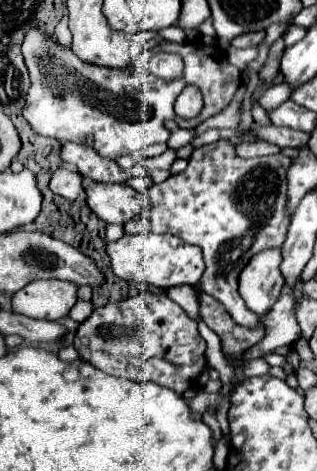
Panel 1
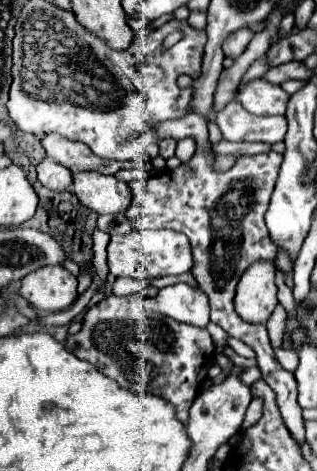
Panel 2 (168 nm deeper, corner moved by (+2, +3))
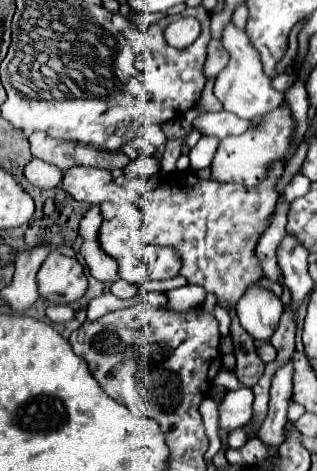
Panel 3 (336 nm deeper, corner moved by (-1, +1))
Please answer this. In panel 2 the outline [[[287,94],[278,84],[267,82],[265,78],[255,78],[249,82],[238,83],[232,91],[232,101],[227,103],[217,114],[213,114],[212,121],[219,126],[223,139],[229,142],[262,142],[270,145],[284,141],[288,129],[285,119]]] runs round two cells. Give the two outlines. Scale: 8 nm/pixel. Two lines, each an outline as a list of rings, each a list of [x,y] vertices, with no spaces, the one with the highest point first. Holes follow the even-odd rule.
[[[255,78],[238,83],[232,91],[232,101],[239,103],[247,112],[257,116],[284,115],[290,94],[278,84],[265,78]]]
[[[235,101],[213,114],[223,139],[229,142],[262,142],[270,145],[284,141],[288,129],[285,115],[257,116],[250,114]]]

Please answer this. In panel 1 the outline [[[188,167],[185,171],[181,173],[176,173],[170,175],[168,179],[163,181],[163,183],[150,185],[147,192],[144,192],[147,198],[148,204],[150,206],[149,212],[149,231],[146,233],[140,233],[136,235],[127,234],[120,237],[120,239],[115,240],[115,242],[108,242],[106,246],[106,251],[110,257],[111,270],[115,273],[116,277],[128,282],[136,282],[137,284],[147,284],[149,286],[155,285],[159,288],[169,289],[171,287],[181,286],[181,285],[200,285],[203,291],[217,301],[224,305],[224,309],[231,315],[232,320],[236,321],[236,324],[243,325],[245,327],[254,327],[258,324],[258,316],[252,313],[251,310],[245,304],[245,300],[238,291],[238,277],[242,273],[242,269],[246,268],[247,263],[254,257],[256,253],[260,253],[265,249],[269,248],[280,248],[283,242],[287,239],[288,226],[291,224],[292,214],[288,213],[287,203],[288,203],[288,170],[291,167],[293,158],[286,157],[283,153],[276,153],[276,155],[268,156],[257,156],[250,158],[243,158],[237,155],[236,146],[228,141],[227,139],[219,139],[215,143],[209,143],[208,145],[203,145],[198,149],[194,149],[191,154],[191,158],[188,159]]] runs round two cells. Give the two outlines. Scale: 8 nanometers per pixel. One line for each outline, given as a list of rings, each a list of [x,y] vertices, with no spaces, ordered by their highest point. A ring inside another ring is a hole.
[[[219,139],[215,143],[194,149],[188,160],[189,166],[185,171],[170,175],[163,183],[150,185],[148,191],[144,192],[150,206],[148,229],[152,233],[175,235],[183,242],[199,246],[206,265],[198,283],[200,288],[223,304],[236,324],[254,327],[258,324],[258,316],[249,310],[239,294],[238,277],[256,253],[269,248],[280,248],[287,239],[292,218],[287,208],[287,176],[293,158],[286,157],[283,153],[243,158],[237,155],[236,146],[231,141]]]
[[[150,231],[136,235],[125,233],[115,242],[108,242],[106,251],[110,257],[112,273],[115,273],[116,277],[137,284],[163,287],[166,290],[181,285],[197,286],[206,269],[199,246],[183,242],[181,238],[170,234]]]

